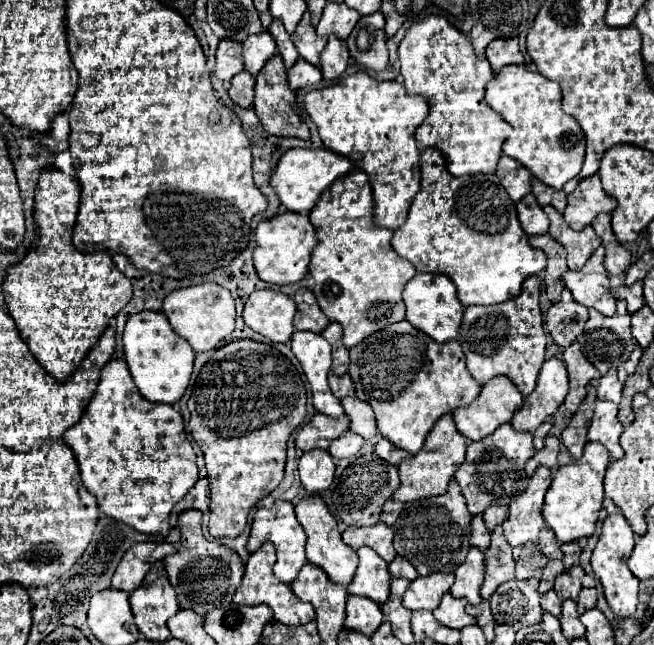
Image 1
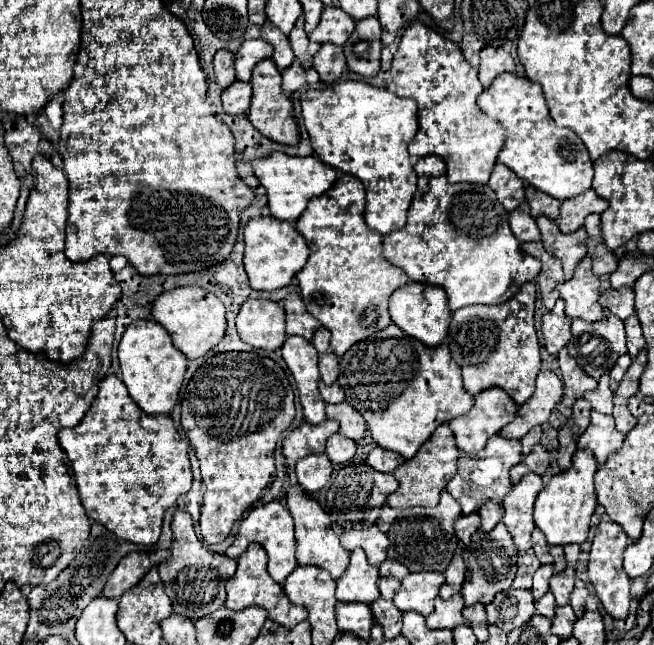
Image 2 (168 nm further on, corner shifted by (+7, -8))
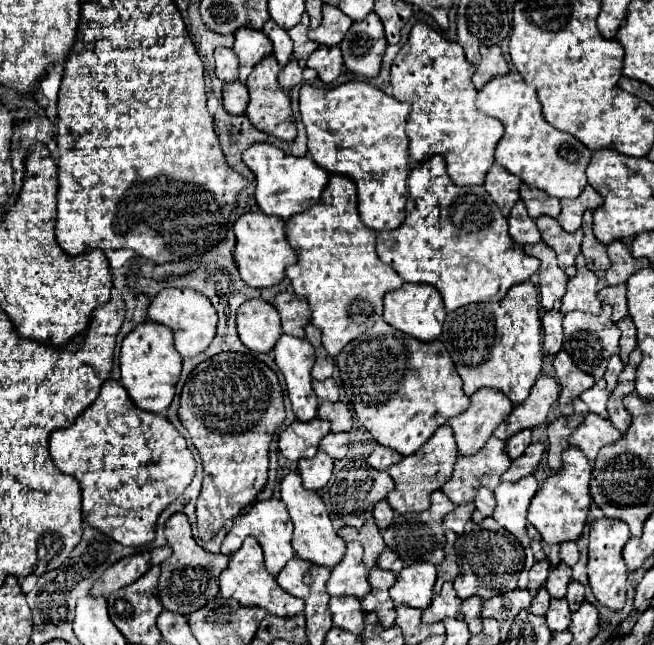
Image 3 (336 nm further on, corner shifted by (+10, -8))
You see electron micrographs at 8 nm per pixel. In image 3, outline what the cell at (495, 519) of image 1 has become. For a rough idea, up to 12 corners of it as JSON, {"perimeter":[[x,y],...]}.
{"perimeter":[[481,488],[475,496],[473,520],[489,518],[495,508],[495,496]]}

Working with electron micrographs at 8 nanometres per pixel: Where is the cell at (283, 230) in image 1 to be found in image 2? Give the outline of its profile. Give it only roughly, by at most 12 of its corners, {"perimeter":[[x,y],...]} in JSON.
{"perimeter":[[288,222],[244,226],[244,268],[254,290],[290,284],[310,250]]}

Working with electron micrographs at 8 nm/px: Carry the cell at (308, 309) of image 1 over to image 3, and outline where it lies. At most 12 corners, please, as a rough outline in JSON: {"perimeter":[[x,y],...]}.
{"perimeter":[[293,292],[275,296],[283,332],[303,338],[309,304]]}

